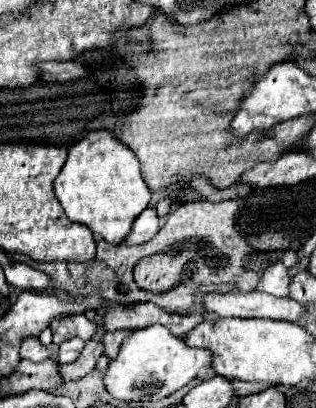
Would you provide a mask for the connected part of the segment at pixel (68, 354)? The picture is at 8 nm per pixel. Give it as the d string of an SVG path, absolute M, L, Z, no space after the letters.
M67 340L63 342L59 348L57 348L57 362L63 364L63 362L73 362L79 352L83 348L83 342L81 340Z

